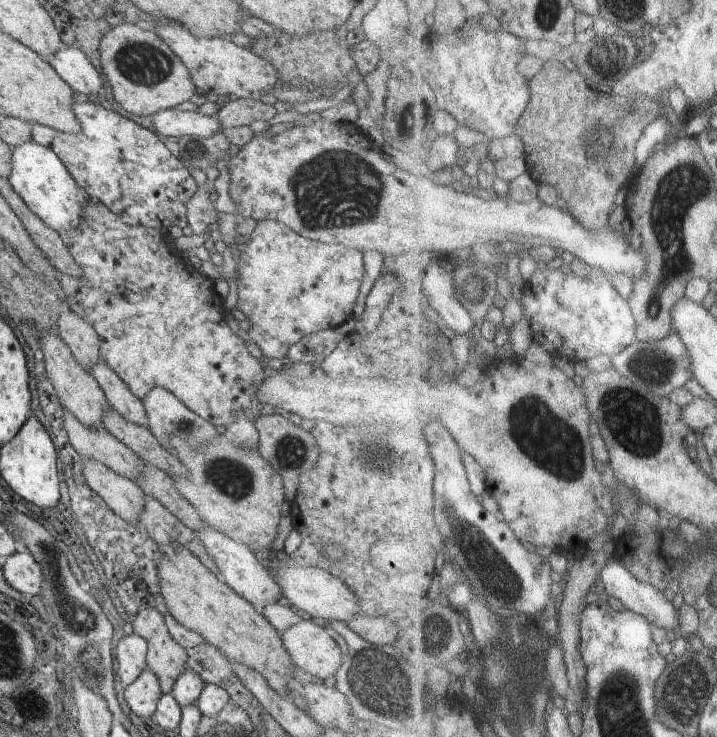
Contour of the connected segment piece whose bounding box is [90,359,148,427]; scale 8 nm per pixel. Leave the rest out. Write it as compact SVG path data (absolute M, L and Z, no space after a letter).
M100 362L90 372L104 391L110 408L114 409L126 422L148 427L148 416L143 400L130 392L128 385L118 378L106 363Z

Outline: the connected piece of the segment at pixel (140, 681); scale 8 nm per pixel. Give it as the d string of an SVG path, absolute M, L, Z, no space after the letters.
M150 668L144 669L134 682L124 688L124 696L126 696L128 706L140 718L153 716L157 702L162 695L158 676Z

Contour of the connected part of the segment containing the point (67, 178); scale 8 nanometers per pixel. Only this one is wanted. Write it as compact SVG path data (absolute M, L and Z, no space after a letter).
M34 140L13 146L11 150L12 170L7 179L16 194L54 232L71 232L78 228L85 209L86 191L74 180L60 157Z

